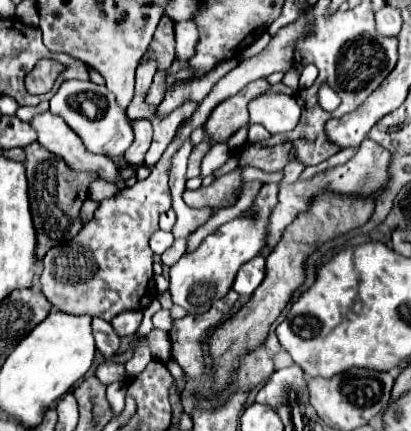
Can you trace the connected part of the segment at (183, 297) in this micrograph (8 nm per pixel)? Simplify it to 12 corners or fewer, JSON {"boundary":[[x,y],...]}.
{"boundary":[[263,184],[251,212],[171,266],[173,304],[207,312],[257,256],[277,206]]}

